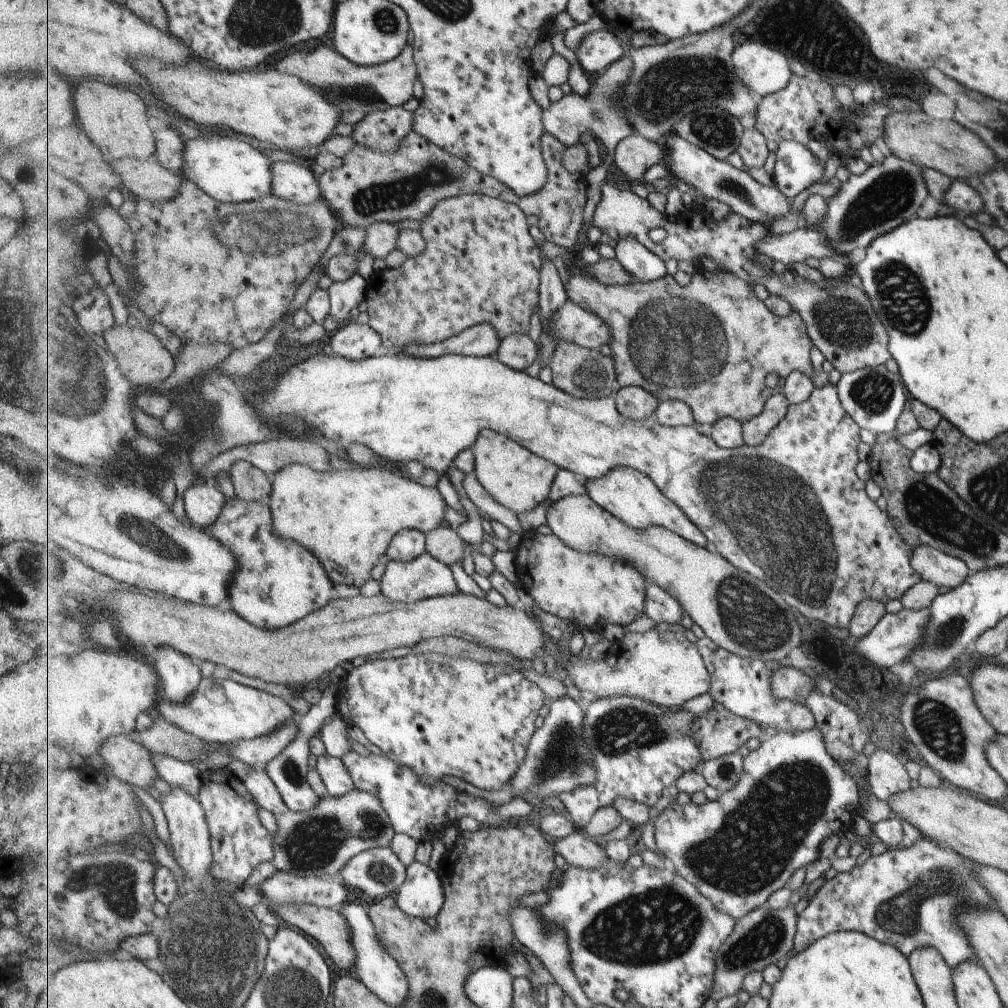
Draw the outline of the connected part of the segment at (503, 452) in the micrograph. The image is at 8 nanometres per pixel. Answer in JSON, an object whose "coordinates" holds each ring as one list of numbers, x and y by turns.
{"coordinates":[[486,430,475,444,475,458,477,460,477,478,491,497,504,504,516,513,530,512,548,502,553,495,553,487,561,469,533,454,528,448,517,441,502,436,500,432]]}

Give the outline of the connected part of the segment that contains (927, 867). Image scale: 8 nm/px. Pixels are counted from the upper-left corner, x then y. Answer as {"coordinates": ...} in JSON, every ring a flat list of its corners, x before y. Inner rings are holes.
{"coordinates":[[923,835,908,848,890,848,881,856,871,855,864,864,825,880,800,914,795,950,804,952,810,944,839,931,856,931,898,948,906,958,916,948,932,946,951,971,964,960,979,962,964,930,956,924,960,906,995,908,982,882,972,874,974,865]]}

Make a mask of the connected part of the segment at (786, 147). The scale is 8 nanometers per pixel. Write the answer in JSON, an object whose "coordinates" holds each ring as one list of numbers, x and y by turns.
{"coordinates":[[788,140,779,146,774,185,791,201,813,184,824,181,826,164,819,162,806,144]]}

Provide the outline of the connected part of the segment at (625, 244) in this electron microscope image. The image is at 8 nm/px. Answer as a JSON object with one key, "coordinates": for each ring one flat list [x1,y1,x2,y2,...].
{"coordinates":[[622,238,615,248,617,259,638,281,655,282,670,276,666,262,638,238]]}

